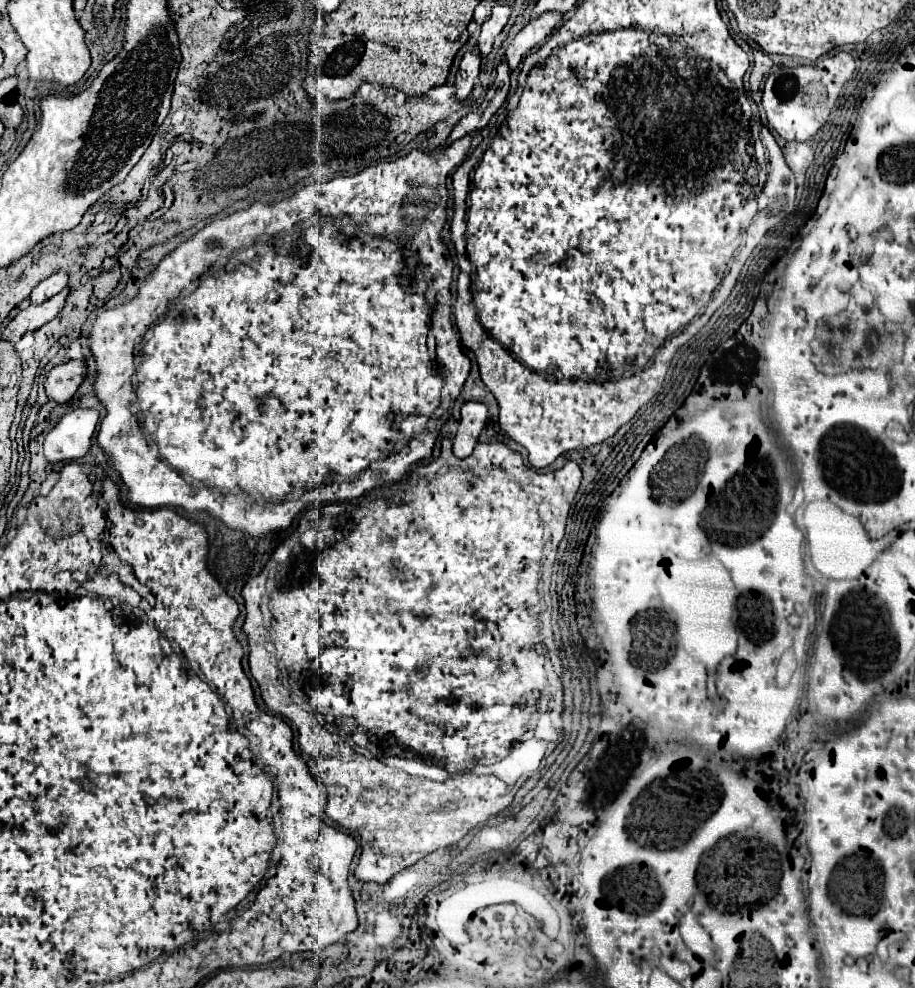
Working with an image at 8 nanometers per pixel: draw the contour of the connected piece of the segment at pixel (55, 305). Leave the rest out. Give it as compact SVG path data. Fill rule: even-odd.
M63 289L59 295L51 297L49 301L45 301L43 305L29 305L27 309L23 309L21 313L15 315L15 319L3 329L3 341L9 343L17 343L23 333L27 331L37 331L39 327L43 327L45 323L49 323L51 319L55 319L55 315L63 309L65 305L65 297L67 297L69 289Z

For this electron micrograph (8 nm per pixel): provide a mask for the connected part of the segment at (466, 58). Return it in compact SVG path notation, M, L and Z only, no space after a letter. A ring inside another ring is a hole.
M469 51L463 55L457 77L455 77L455 89L457 89L455 99L457 101L465 101L467 95L471 93L475 79L479 75L479 65L481 65L481 57L477 51Z

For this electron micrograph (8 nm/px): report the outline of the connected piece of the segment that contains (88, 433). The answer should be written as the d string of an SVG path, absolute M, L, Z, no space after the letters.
M73 409L45 437L45 457L51 463L77 461L87 455L99 421L97 409Z

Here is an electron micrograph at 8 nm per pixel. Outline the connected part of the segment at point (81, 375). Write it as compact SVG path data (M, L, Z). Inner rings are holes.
M67 361L49 371L45 381L47 397L57 403L67 403L79 389L87 375L85 361Z

